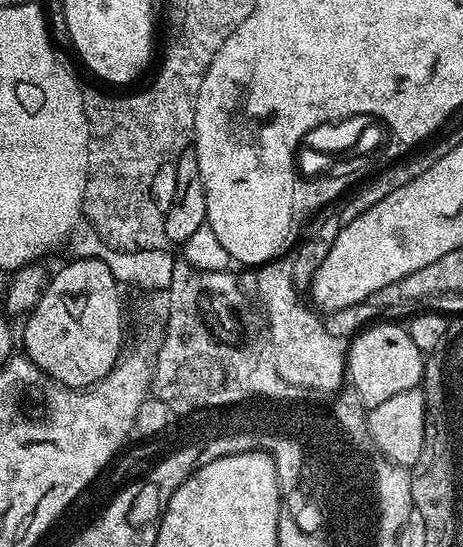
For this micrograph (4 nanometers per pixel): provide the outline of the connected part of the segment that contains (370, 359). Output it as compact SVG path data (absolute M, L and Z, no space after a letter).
M369 325L355 335L348 346L346 374L350 386L367 408L382 404L382 400L390 400L390 396L398 396L398 392L417 389L419 378L425 375L425 355L420 353L418 344L410 340L407 329L403 325L376 325Z

